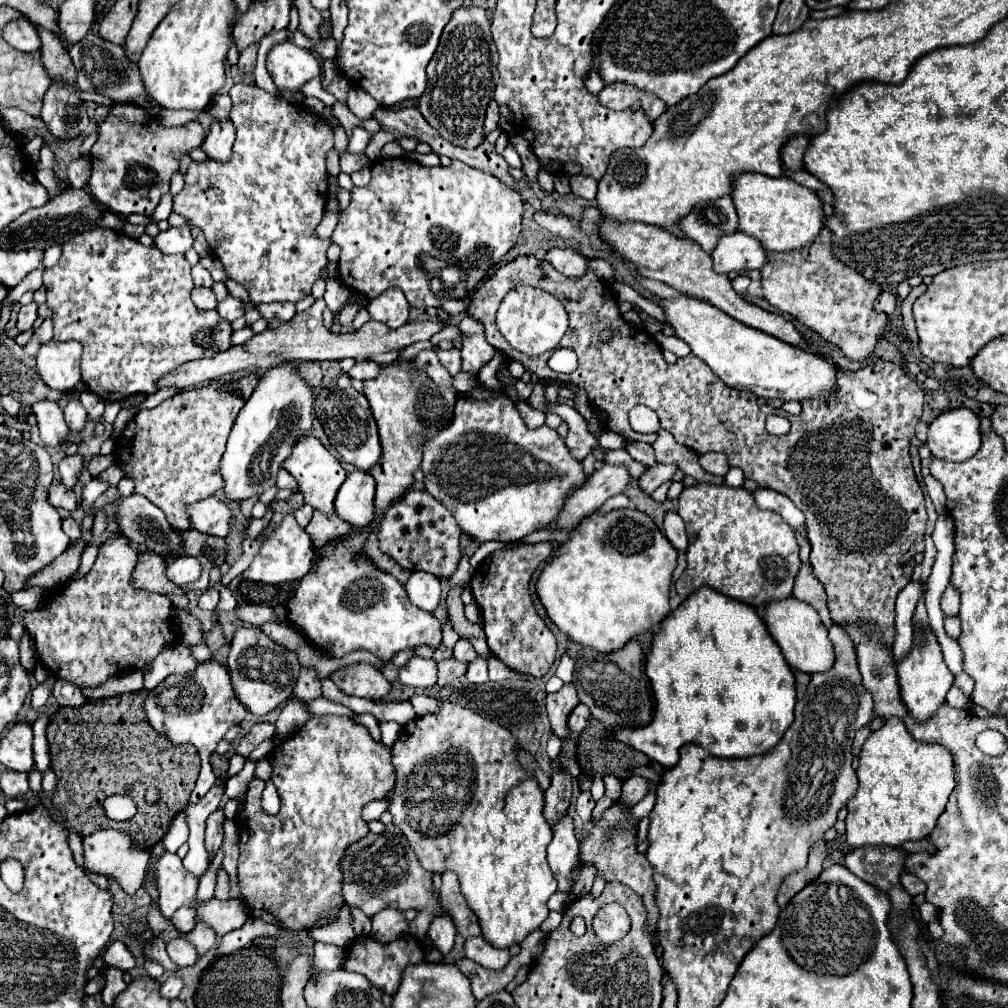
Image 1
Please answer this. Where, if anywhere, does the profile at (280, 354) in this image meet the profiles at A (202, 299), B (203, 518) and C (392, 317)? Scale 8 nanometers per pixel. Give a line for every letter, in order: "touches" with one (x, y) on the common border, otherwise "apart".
A: apart
B: apart
C: touches (388, 325)

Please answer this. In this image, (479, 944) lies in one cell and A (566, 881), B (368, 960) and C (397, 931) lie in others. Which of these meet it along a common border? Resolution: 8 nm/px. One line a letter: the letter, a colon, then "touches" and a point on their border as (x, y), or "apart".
A: apart
B: apart
C: apart

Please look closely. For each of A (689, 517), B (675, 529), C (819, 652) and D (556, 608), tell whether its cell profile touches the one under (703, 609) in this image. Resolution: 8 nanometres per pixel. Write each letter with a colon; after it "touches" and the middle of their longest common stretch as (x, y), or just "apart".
A: touches (724, 595)
B: apart
C: touches (775, 642)
D: touches (662, 620)

